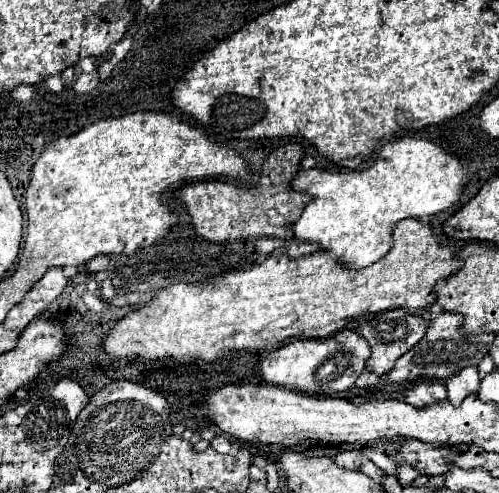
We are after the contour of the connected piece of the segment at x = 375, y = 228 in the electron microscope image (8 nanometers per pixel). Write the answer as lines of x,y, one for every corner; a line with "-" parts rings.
415,137
393,139
379,149
379,155
373,161
373,165
361,171
341,173
341,171
317,169
317,167
301,169
293,177
291,187
297,193
309,195
311,201
307,203
301,219
293,223
293,237
297,241
315,243
321,251
331,253
339,265
351,271
359,271
363,267
377,263
381,257
389,253
393,245
393,239
391,239
393,223
407,217
429,217
439,211
445,211
459,199
465,183
467,183
467,169
461,167
459,159
445,153
431,141
415,139

